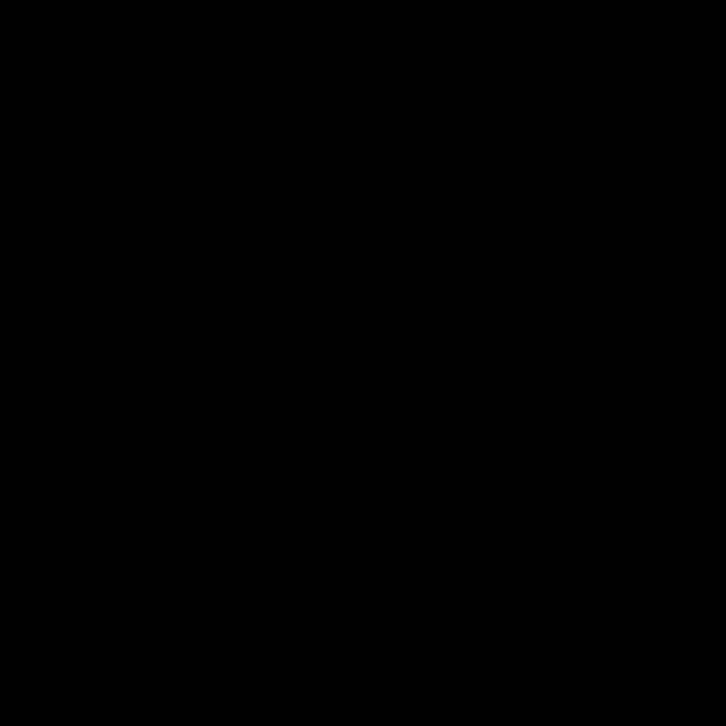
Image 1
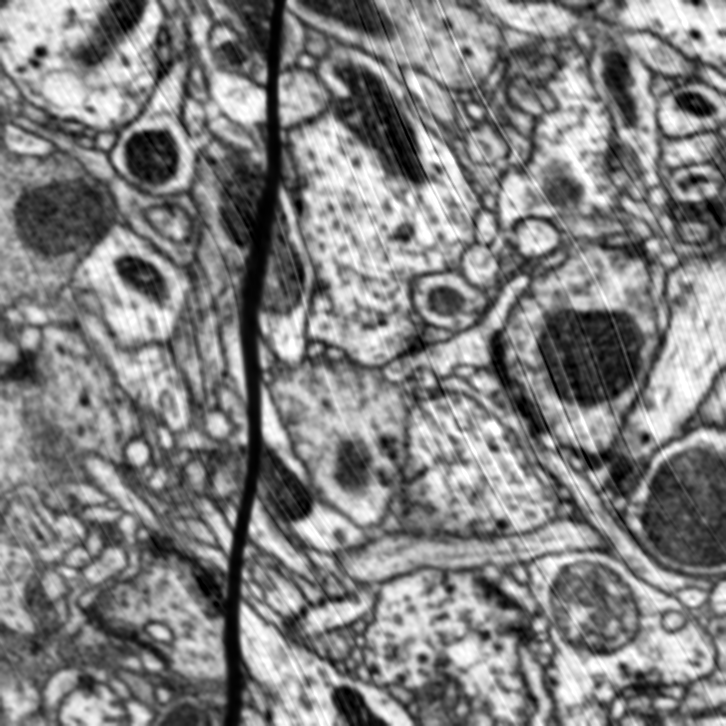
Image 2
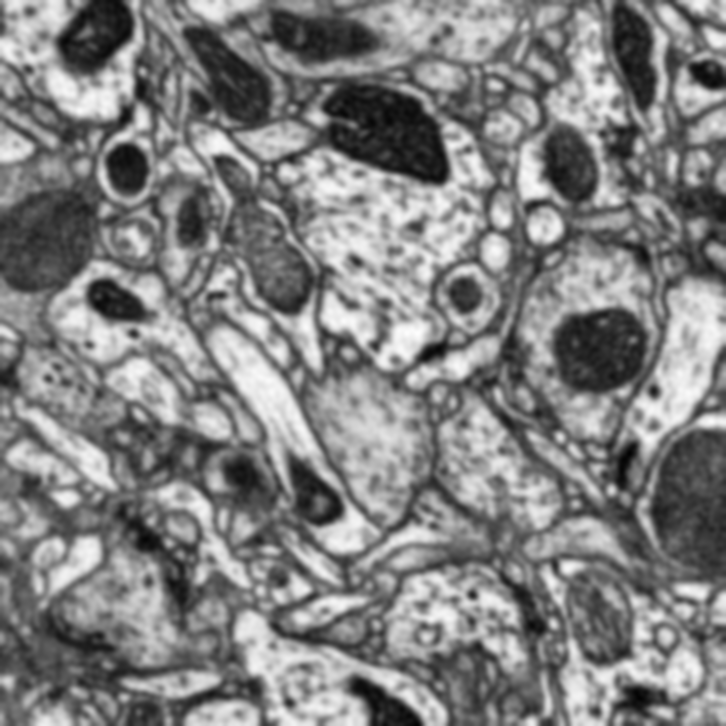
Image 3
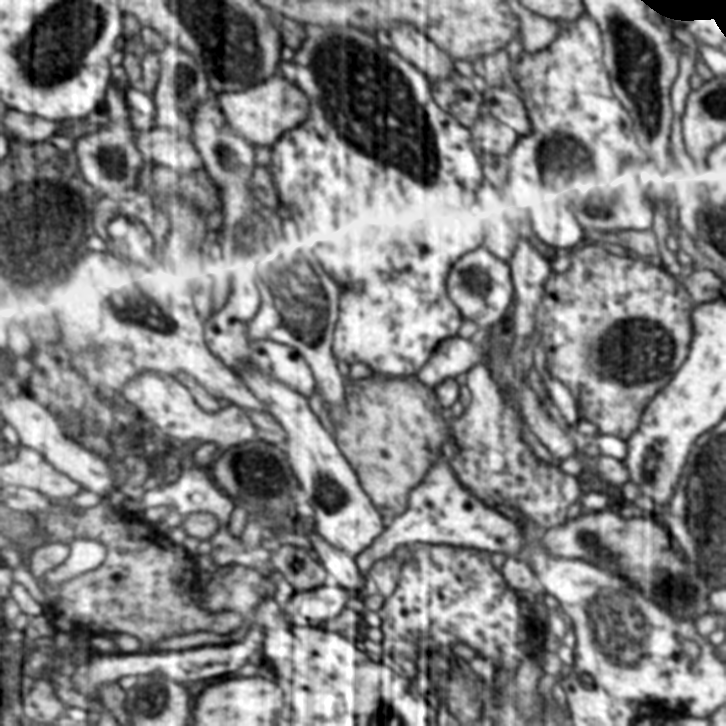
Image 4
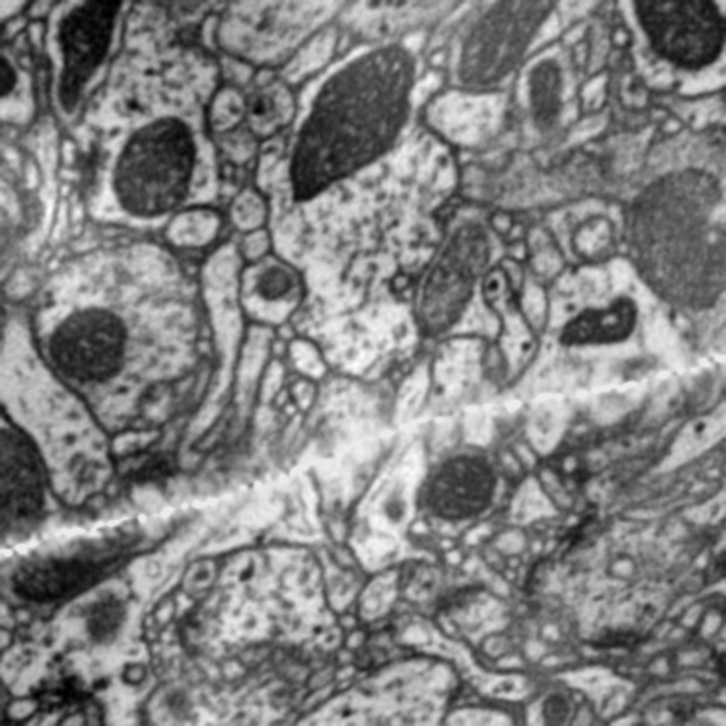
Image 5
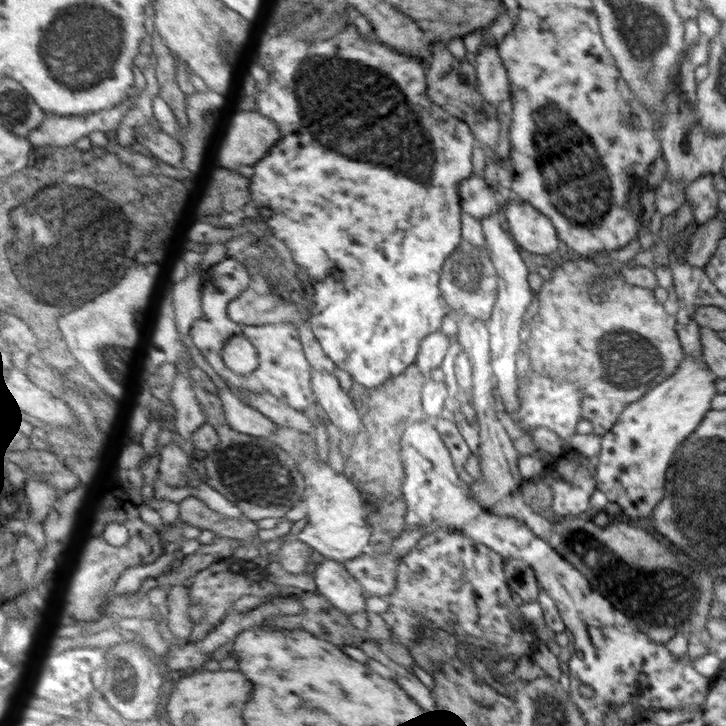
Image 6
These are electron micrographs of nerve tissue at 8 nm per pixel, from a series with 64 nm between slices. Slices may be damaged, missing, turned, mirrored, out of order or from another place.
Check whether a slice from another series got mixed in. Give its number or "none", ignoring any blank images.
none

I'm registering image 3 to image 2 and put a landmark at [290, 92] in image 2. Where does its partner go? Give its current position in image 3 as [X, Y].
[282, 136]

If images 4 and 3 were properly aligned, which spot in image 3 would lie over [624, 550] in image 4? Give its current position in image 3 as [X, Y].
[603, 546]

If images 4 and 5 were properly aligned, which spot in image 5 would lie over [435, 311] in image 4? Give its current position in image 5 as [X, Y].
[319, 315]

